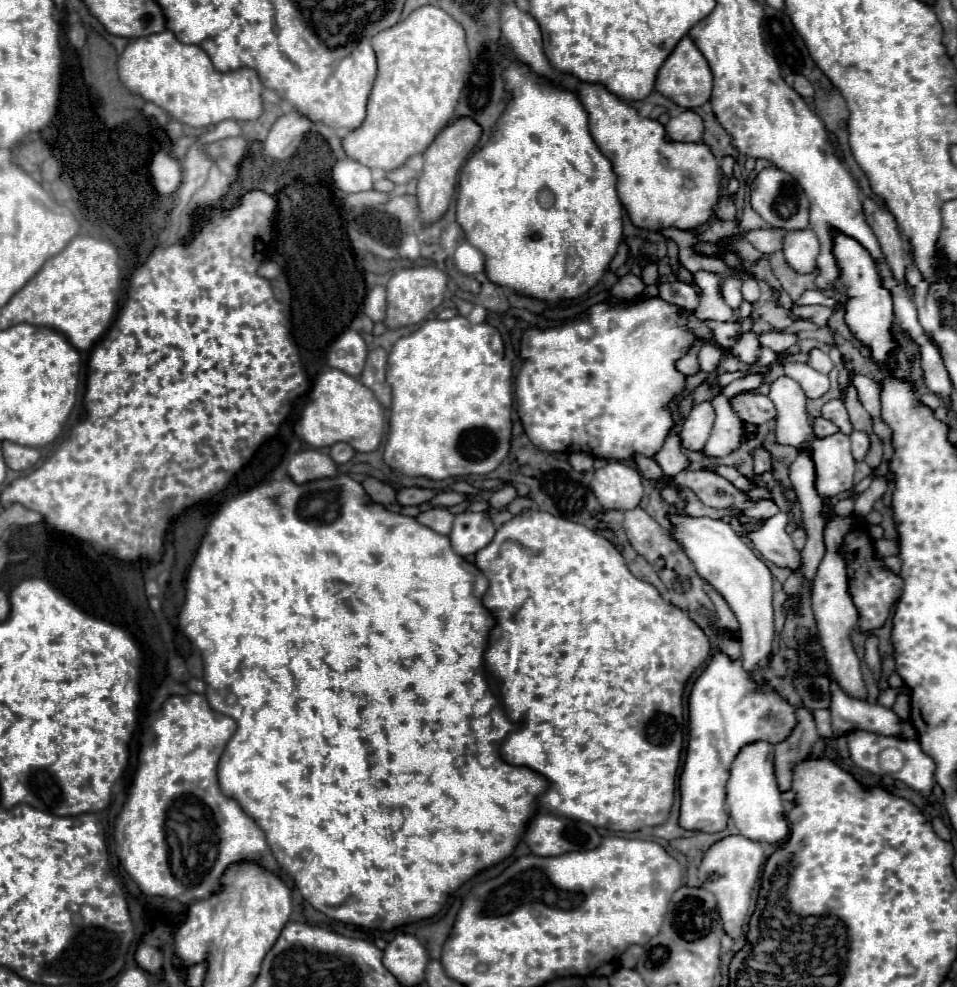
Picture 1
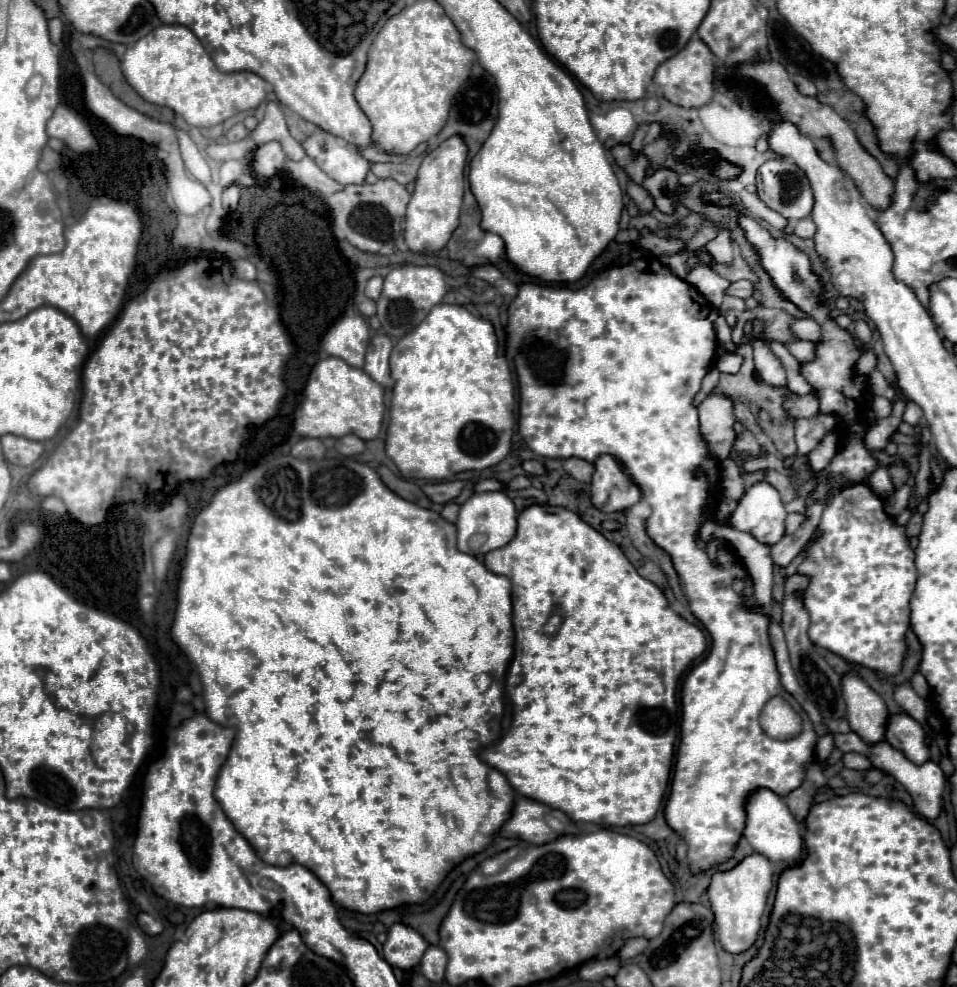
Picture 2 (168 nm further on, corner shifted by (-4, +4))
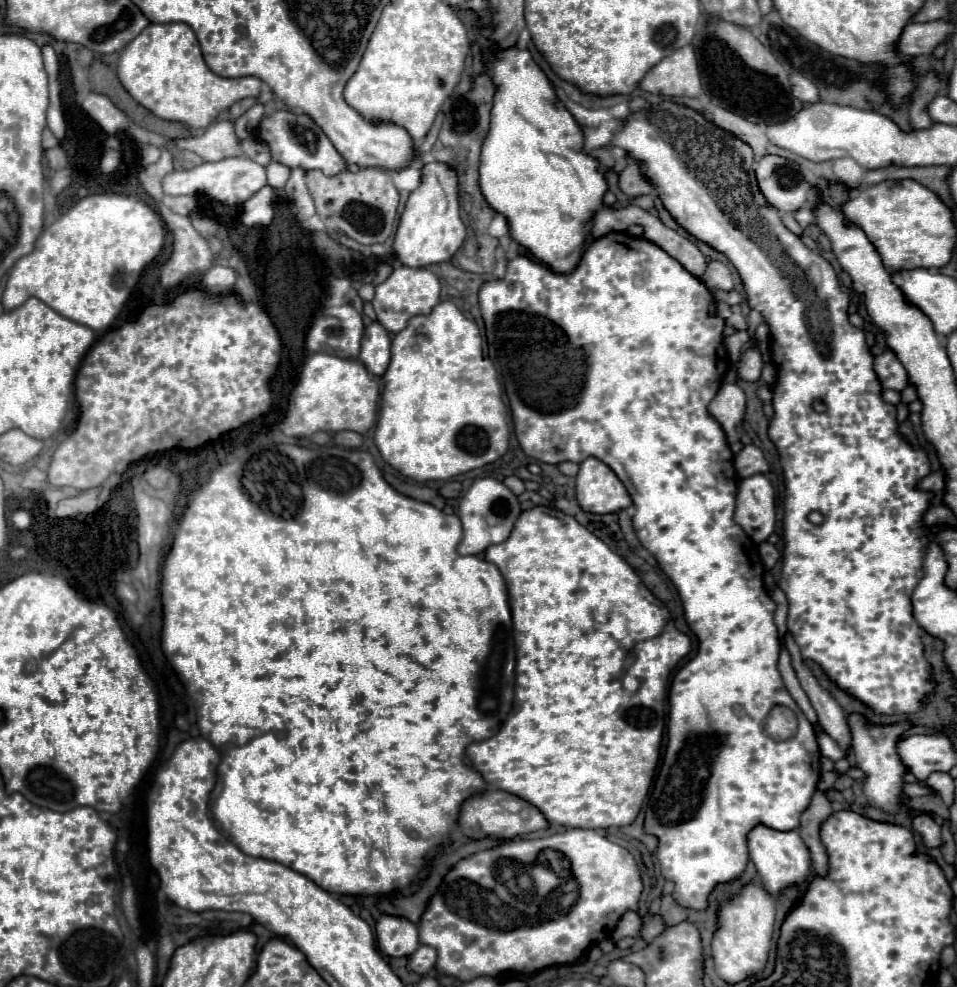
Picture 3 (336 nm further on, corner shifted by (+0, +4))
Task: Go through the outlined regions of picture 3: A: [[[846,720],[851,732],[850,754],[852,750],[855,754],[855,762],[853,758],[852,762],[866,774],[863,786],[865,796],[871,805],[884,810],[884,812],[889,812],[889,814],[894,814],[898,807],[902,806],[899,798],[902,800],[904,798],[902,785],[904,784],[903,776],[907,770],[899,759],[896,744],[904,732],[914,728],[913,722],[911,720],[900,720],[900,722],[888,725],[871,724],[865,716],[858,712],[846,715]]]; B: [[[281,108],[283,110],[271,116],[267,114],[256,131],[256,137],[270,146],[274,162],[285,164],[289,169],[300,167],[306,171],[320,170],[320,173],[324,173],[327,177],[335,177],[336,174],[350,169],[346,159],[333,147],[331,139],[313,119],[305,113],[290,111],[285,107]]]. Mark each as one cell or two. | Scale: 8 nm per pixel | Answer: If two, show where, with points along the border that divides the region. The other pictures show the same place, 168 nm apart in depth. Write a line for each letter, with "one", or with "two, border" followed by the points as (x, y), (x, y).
A: one
B: one

